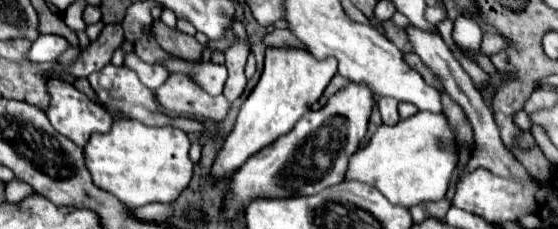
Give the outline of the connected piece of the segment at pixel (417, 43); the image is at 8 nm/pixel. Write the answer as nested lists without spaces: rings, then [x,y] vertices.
[[[408,26],[408,28],[406,28],[406,36],[408,36],[408,40],[410,40],[414,52],[424,60],[424,64],[428,64],[428,66],[432,68],[432,72],[442,78],[442,84],[444,84],[446,94],[448,94],[452,100],[456,100],[456,102],[464,108],[464,112],[466,112],[466,116],[468,116],[468,120],[470,120],[470,124],[472,124],[472,128],[474,128],[474,142],[476,142],[478,148],[476,148],[476,152],[470,156],[466,168],[460,172],[460,176],[466,174],[466,172],[472,172],[472,170],[478,168],[478,166],[482,166],[482,168],[488,168],[490,172],[494,172],[494,174],[498,174],[498,176],[502,176],[502,178],[514,178],[514,180],[518,180],[518,182],[524,182],[524,180],[528,178],[528,170],[526,170],[526,168],[512,156],[512,152],[504,146],[492,110],[486,106],[482,94],[474,88],[470,76],[464,72],[464,68],[460,66],[460,62],[452,56],[452,52],[450,52],[450,48],[444,44],[444,40],[442,40],[440,36],[426,34],[426,32],[422,32],[422,30],[414,28],[414,26]]]

